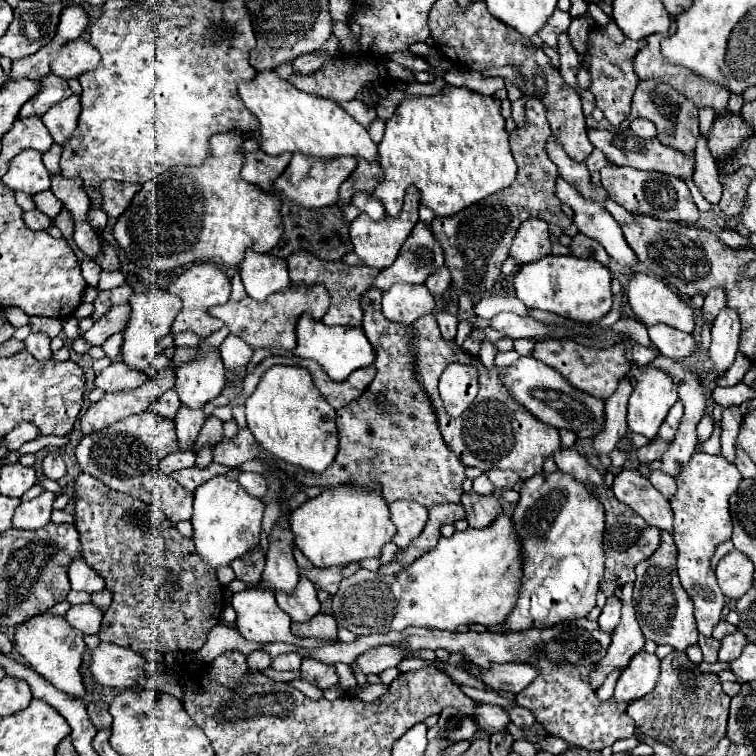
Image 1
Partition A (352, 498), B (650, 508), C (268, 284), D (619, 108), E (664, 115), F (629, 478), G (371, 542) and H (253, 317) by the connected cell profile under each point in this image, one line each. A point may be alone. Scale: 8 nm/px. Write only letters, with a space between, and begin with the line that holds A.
A G
B F
C
D
E
H

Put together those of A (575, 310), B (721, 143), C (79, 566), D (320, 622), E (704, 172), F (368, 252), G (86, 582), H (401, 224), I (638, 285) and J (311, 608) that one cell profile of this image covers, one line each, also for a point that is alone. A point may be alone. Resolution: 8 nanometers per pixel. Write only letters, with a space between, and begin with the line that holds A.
A
B
C G
D
E
F H
I
J

